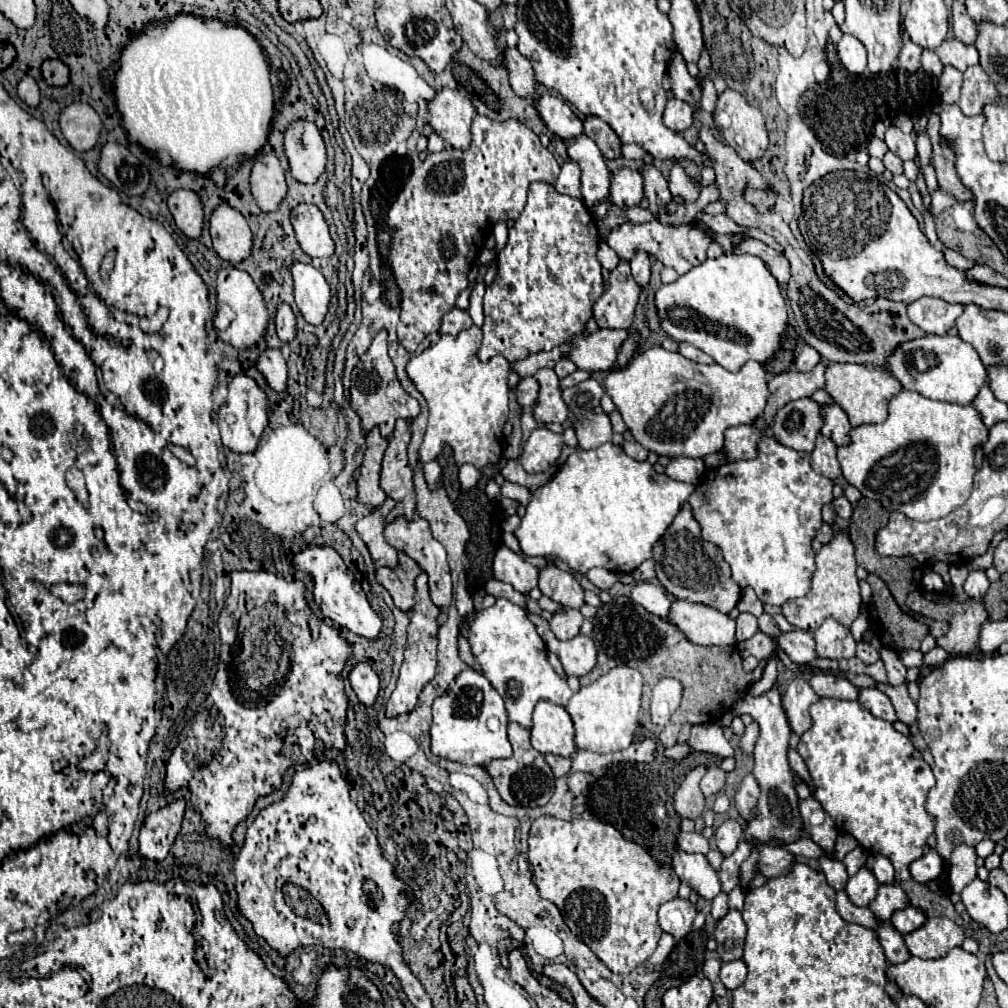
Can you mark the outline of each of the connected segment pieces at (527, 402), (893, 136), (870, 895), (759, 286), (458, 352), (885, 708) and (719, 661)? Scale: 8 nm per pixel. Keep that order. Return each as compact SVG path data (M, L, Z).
M533 377L521 379L517 389L515 389L515 397L517 403L523 407L523 413L529 413L537 401L537 393L539 393L539 383Z
M891 125L885 133L885 143L887 147L899 155L903 161L907 159L915 159L917 153L915 153L915 141L913 141L913 135L905 135L899 127Z
M859 869L853 877L849 877L845 893L855 905L865 907L875 899L877 887L879 887L879 883L877 883L875 875L869 869Z
M721 255L719 259L707 259L703 265L697 265L681 275L675 283L661 285L655 293L655 307L661 329L669 337L677 343L691 343L733 373L739 371L747 359L765 363L779 349L779 337L787 325L787 309L779 293L779 283L765 263L753 255Z
M471 325L469 329L461 331L455 337L443 335L435 345L427 347L423 353L415 355L407 363L407 375L413 381L413 385L417 387L417 391L425 397L429 409L427 430L419 447L421 463L429 463L429 461L437 459L445 445L451 445L457 465L471 463L477 469L499 463L499 459L503 455L503 425L505 425L507 415L509 415L509 407L507 407L507 401L509 401L509 385L507 385L509 361L501 355L491 357L487 363L479 361L475 355L479 345L481 345L481 329L477 325Z
M861 687L861 699L857 699L861 703L861 707L865 707L869 713L873 713L879 719L885 721L897 721L895 717L895 709L889 701L889 697L885 693L881 693L877 687Z
M619 597L607 605L601 605L597 609L597 615L593 617L593 635L597 647L597 665L587 673L581 681L581 685L587 685L589 681L599 679L609 669L617 665L629 665L643 675L643 701L641 705L649 705L649 691L655 687L655 683L663 677L673 677L681 681L683 685L683 701L677 709L677 727L665 727L665 733L659 735L659 741L665 747L671 747L677 743L677 733L683 723L701 725L701 723L713 723L723 713L727 713L735 701L739 701L747 689L761 677L765 669L765 661L759 663L759 667L753 673L745 673L741 667L741 655L735 645L729 647L703 647L691 643L677 627L667 623L665 619L645 611L641 605L633 603L629 597Z

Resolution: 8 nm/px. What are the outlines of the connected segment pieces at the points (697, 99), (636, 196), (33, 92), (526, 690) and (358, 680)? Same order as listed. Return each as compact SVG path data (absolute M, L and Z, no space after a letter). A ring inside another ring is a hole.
M679 51L673 55L669 65L669 77L671 77L671 91L677 99L687 101L695 111L701 109L701 87L699 83L689 75L683 57Z
M619 169L611 177L609 199L617 207L633 207L639 205L643 197L643 177L635 169Z
M23 77L17 85L17 93L19 93L19 99L27 107L37 107L39 105L39 87L37 87L33 77Z
M497 599L493 607L479 611L469 625L467 641L475 659L481 665L483 675L491 681L497 693L503 697L509 711L509 721L523 727L531 727L531 713L539 699L547 699L555 705L567 705L573 689L569 681L563 681L547 661L547 647L537 635L535 625L527 619L525 611L513 605L509 599Z
M355 663L349 671L349 681L363 705L373 705L379 693L379 677L369 663Z

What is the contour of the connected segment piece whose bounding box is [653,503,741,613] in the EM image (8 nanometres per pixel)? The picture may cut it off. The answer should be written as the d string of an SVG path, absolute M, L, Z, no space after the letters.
M687 503L681 507L667 533L657 541L653 553L657 579L673 597L703 603L721 613L729 613L737 605L741 597L741 587L731 579L731 571L721 555L721 549L701 539L701 527L693 519Z

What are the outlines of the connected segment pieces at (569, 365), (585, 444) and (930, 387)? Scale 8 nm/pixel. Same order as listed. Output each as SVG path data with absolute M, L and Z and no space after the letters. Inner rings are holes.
M561 359L561 361L555 365L555 373L559 375L559 379L571 375L573 371L577 371L577 365L575 365L573 361L569 361L569 359Z
M589 413L583 419L575 421L573 429L581 449L597 449L599 445L611 441L611 435L613 435L607 413L601 413L601 415Z
M925 335L921 339L909 339L909 343L901 343L897 351L889 355L889 363L885 363L885 371L893 375L907 391L917 391L927 399L939 399L939 401L959 403L959 405L969 405L977 395L979 387L987 381L987 369L981 363L977 351L969 343L965 343L961 337L951 337L951 335ZM915 349L921 349L927 355L933 355L937 363L927 371L917 373L911 367L911 359L913 359L911 355Z

